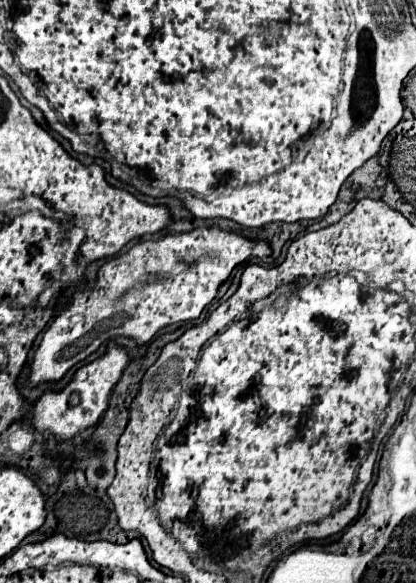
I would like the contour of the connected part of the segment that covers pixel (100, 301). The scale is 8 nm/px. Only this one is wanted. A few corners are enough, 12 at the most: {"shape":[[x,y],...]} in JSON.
{"shape":[[218,227],[136,243],[72,295],[28,385],[196,319],[270,255]]}

